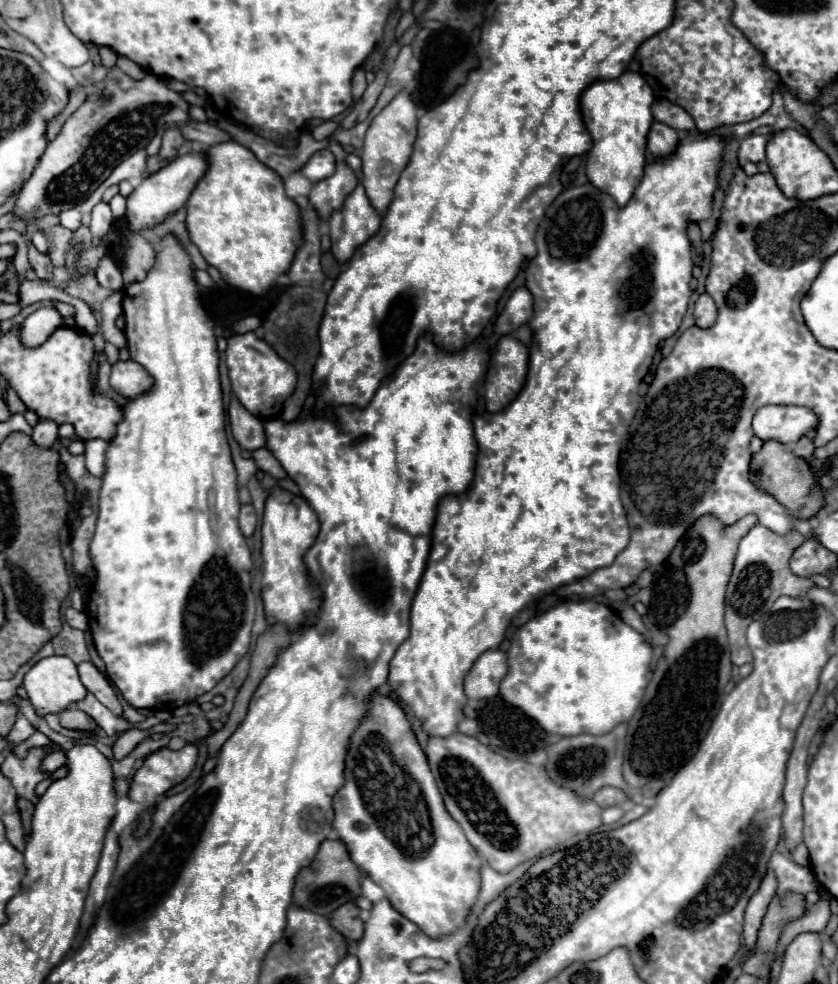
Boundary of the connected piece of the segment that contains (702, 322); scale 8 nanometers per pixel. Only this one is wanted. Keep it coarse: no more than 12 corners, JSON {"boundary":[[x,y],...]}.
{"boundary":[[700,294],[694,308],[698,328],[716,322],[716,304],[708,294]]}

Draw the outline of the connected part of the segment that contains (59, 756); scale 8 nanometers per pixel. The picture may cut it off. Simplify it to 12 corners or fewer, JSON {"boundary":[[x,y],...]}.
{"boundary":[[64,752],[48,754],[40,770],[54,772],[64,764]]}

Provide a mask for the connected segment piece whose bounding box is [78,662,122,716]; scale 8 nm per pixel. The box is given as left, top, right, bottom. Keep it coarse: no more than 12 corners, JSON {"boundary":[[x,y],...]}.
{"boundary":[[80,662],[80,682],[114,714],[122,716],[112,684],[92,662]]}

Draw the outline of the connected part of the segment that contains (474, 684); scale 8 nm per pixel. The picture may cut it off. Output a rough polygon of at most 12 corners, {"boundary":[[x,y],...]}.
{"boundary":[[502,650],[484,652],[470,668],[470,700],[494,698],[508,672]]}

